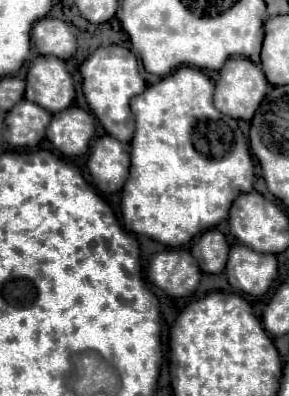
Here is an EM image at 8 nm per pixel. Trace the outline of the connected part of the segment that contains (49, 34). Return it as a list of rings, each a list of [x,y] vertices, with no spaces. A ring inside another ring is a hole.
[[[46,17],[34,23],[32,39],[40,55],[68,59],[76,53],[76,37],[72,35],[72,29],[64,21],[54,17]]]

